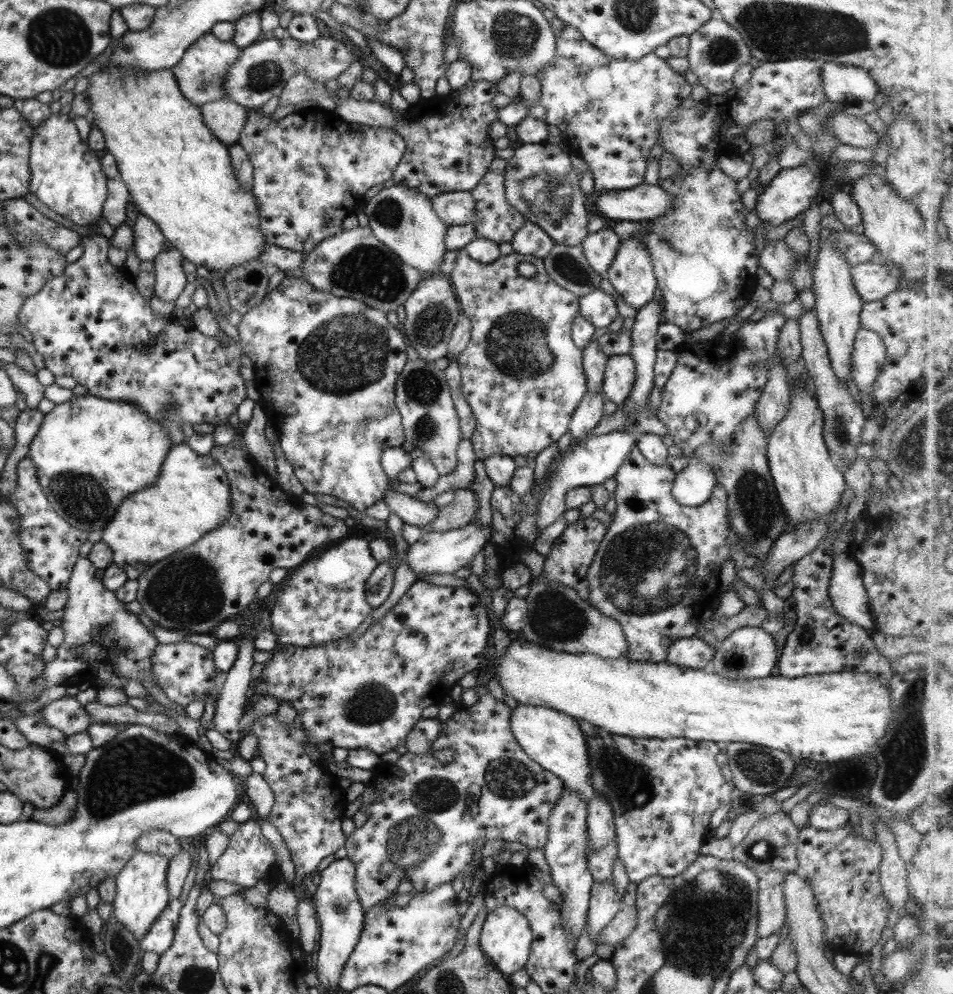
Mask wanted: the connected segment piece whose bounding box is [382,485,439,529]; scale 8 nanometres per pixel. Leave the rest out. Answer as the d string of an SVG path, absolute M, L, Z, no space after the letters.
M389 485L382 496L382 500L386 503L388 510L396 514L404 524L409 524L419 529L423 529L425 525L433 523L439 511L435 504L424 503L419 499L414 499L413 496L399 493Z

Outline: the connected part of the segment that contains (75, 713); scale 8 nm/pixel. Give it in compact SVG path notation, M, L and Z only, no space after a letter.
M64 696L52 700L39 710L42 719L65 736L83 732L90 724L84 706L79 705L75 697Z

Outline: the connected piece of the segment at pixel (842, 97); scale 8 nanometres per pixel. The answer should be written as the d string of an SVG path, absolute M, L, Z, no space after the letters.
M823 63L820 77L829 102L847 102L851 105L859 100L871 102L878 93L877 85L869 73L852 65Z

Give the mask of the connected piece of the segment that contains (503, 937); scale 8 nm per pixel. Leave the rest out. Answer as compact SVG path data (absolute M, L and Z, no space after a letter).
M497 906L493 911L486 914L480 931L478 946L483 955L489 959L489 962L492 962L495 968L507 978L513 972L524 968L532 941L532 933L525 917L513 908Z

